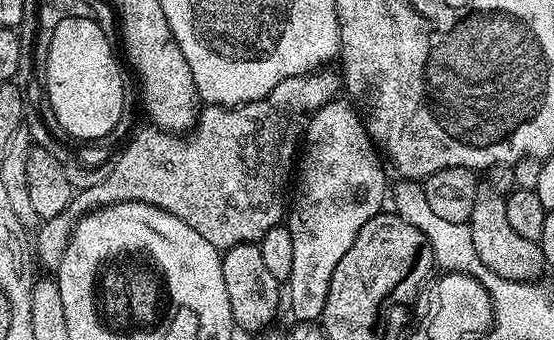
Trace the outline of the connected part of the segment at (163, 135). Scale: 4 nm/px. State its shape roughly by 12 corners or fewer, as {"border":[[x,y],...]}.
{"border":[[330,68],[242,106],[185,136],[146,127],[108,176],[36,231],[57,271],[74,225],[152,204],[225,252],[288,214]]}

